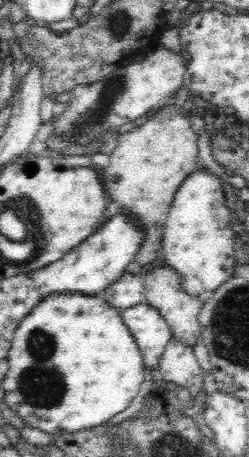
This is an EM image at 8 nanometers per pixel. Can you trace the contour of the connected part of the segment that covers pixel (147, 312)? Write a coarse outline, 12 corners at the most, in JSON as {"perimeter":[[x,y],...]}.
{"perimeter":[[144,301],[121,315],[142,351],[158,366],[173,335],[160,311]]}

